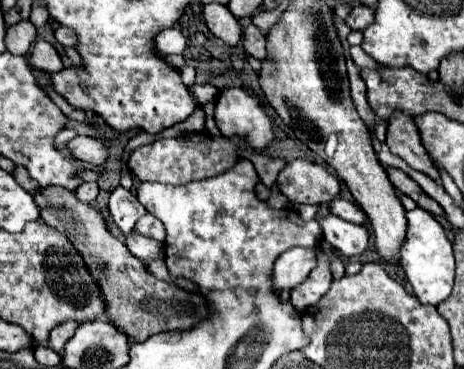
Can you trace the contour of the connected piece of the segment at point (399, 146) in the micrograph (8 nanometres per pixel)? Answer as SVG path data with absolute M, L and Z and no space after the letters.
M396 114L394 118L388 120L388 134L386 134L386 144L392 154L400 156L410 168L416 168L418 172L424 172L432 176L432 180L438 180L442 186L442 178L438 168L432 164L428 152L424 150L420 142L418 128L414 120L406 114Z

